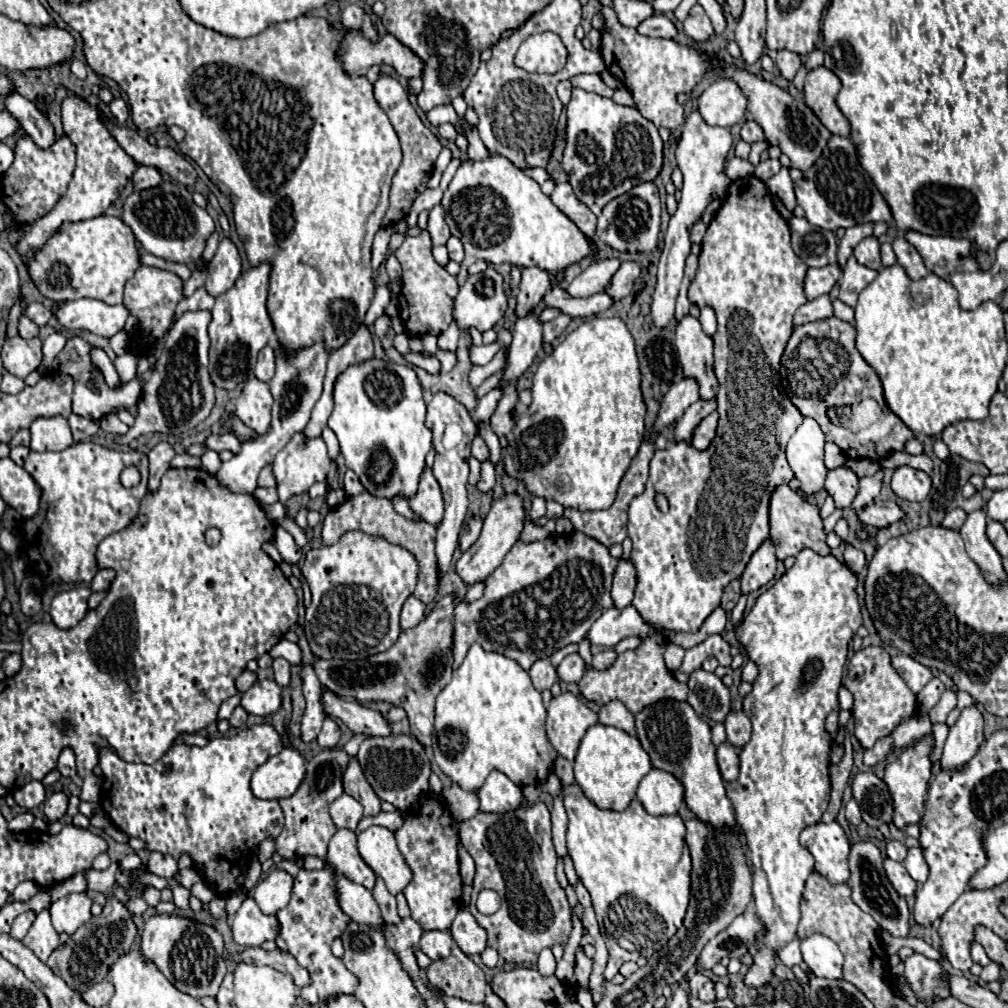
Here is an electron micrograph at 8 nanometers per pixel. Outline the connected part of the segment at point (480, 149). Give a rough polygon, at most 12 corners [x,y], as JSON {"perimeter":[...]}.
{"perimeter":[[468,125],[464,135],[468,137],[468,157],[482,161],[488,157],[488,149],[478,137],[476,129]]}

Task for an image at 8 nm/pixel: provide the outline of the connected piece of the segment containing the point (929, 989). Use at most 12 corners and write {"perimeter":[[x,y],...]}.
{"perimeter":[[914,953],[904,979],[920,1003],[950,997],[948,971],[938,961]]}

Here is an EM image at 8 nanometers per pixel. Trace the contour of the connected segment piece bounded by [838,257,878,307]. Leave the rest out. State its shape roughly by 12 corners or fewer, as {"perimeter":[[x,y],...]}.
{"perimeter":[[848,257],[838,299],[856,307],[860,291],[878,271]]}

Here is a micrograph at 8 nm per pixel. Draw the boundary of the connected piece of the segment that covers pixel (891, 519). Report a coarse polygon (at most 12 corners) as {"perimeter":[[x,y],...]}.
{"perimeter":[[894,501],[864,507],[858,521],[884,529],[898,523],[904,511]]}

